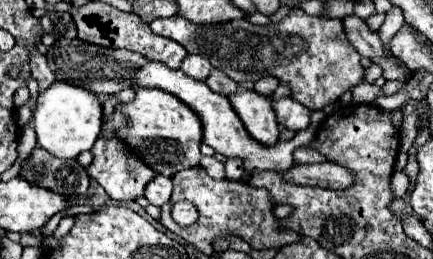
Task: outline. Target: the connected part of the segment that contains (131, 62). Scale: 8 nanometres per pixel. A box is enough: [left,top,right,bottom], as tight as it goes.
[46,38,318,172]

